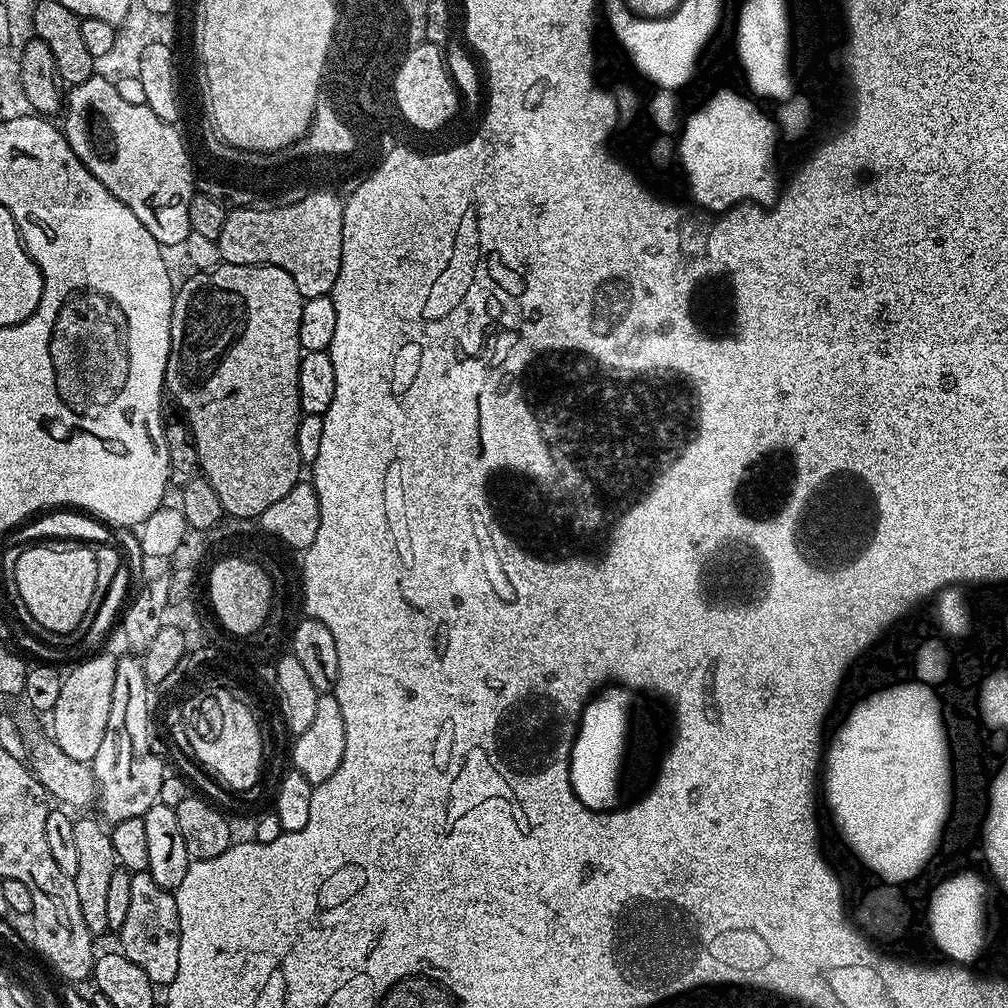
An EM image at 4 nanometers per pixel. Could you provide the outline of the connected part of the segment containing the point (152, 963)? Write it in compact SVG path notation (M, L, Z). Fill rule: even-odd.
M148 872L132 873L130 907L126 913L126 922L122 922L118 930L118 936L120 936L119 951L123 952L126 958L130 958L134 966L140 967L142 974L150 978L153 986L167 986L174 982L174 974L178 974L178 946L180 945L180 915L176 897L169 889L158 886L158 882L154 882L154 878Z

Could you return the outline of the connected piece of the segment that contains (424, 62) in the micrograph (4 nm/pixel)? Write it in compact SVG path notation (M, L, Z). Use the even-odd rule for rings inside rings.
M423 42L408 50L400 62L393 82L395 105L403 116L405 125L413 124L424 132L432 132L452 120L456 107L461 107L462 99L456 84L448 72L445 53L441 45Z

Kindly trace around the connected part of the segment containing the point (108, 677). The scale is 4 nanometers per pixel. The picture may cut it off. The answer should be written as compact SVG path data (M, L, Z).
M92 654L81 659L73 668L76 669L64 676L62 694L58 694L58 706L54 706L50 713L50 735L64 753L70 754L70 758L87 764L94 754L98 754L98 746L102 746L102 737L106 734L106 722L110 722L116 660Z

